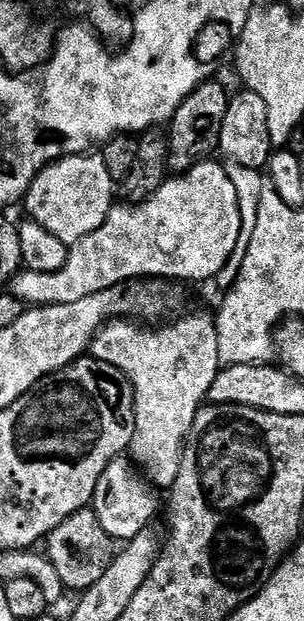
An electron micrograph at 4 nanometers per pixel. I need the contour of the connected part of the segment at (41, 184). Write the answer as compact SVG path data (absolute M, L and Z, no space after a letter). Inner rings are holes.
M102 153L70 154L67 158L50 162L38 174L27 190L26 202L26 217L70 248L105 224L112 206L117 202L117 184L109 176L109 168L105 168Z

